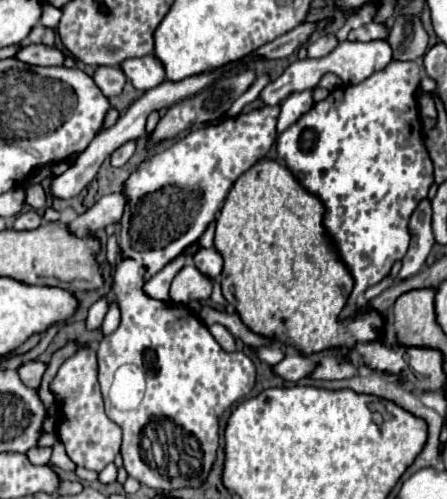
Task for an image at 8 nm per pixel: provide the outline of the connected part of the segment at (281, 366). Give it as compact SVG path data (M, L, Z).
M288 355L280 363L272 365L272 373L286 379L286 381L298 381L302 377L308 377L312 371L312 361L302 355Z

